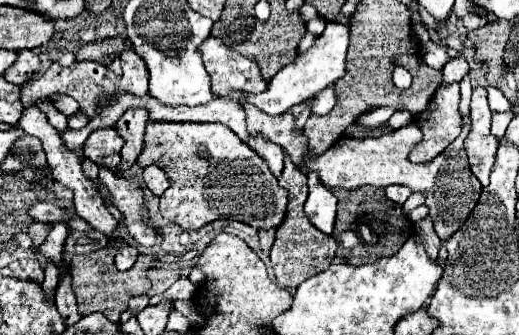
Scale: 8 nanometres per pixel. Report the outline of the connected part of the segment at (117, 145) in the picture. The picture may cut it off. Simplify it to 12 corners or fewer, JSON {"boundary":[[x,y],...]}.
{"boundary":[[95,129],[83,153],[95,165],[115,169],[123,139],[115,129]]}

